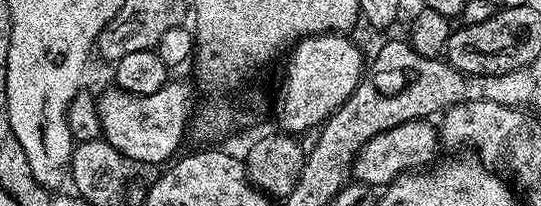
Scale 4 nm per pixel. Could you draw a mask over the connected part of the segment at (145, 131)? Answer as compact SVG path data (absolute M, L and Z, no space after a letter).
M175 80L149 96L130 94L115 86L109 86L98 96L96 105L103 139L118 150L125 161L164 166L181 151L184 131L190 128L188 111L192 108L192 92L182 81Z

